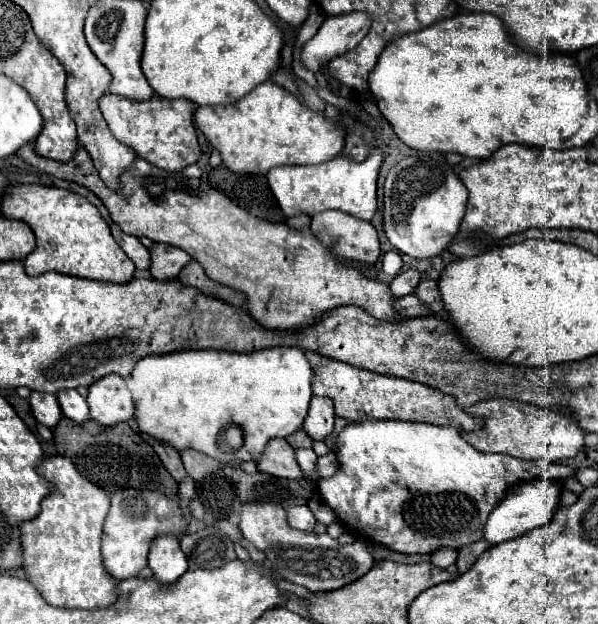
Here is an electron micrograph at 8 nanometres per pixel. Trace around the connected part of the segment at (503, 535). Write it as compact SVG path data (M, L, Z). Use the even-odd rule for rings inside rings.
M537 479L531 483L513 485L507 491L507 497L503 497L503 501L499 501L499 505L491 511L487 525L483 529L483 539L489 545L499 545L499 543L509 541L513 537L521 537L535 527L545 525L557 509L559 493L561 493L561 485L557 481L549 481L549 479Z

